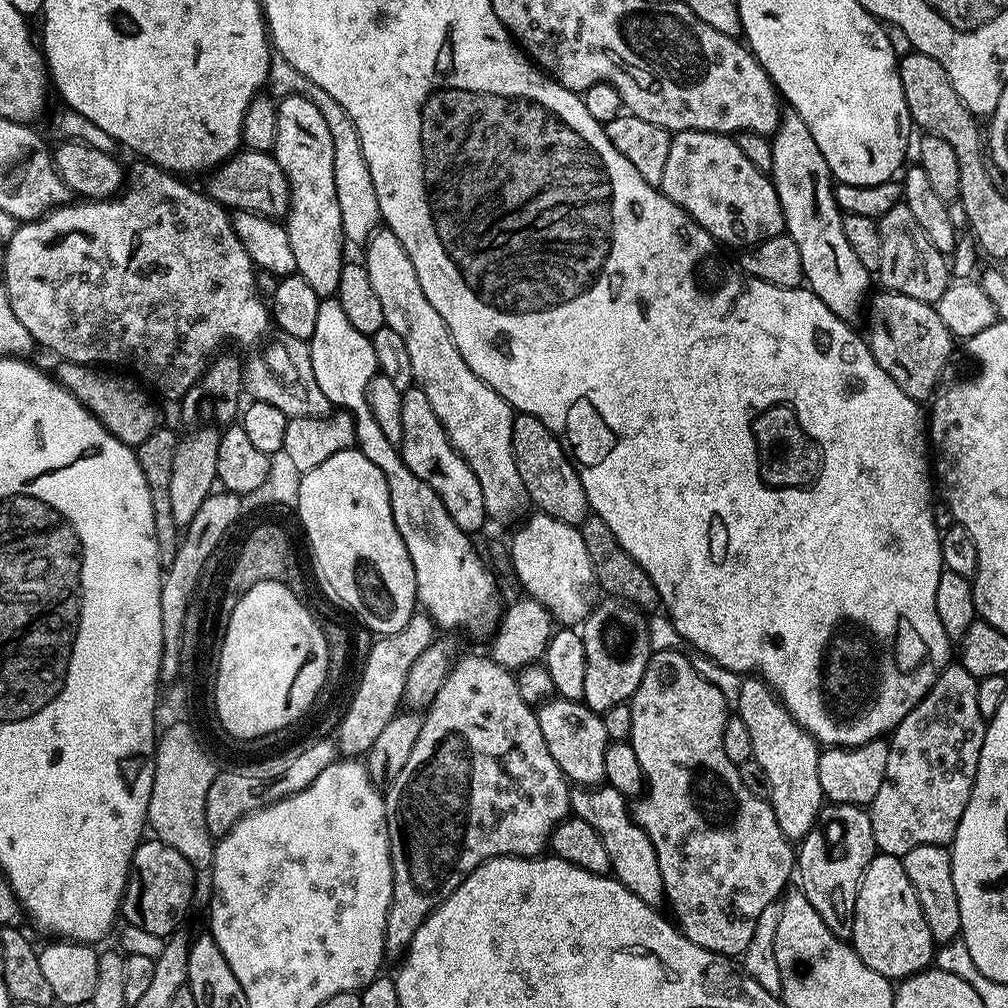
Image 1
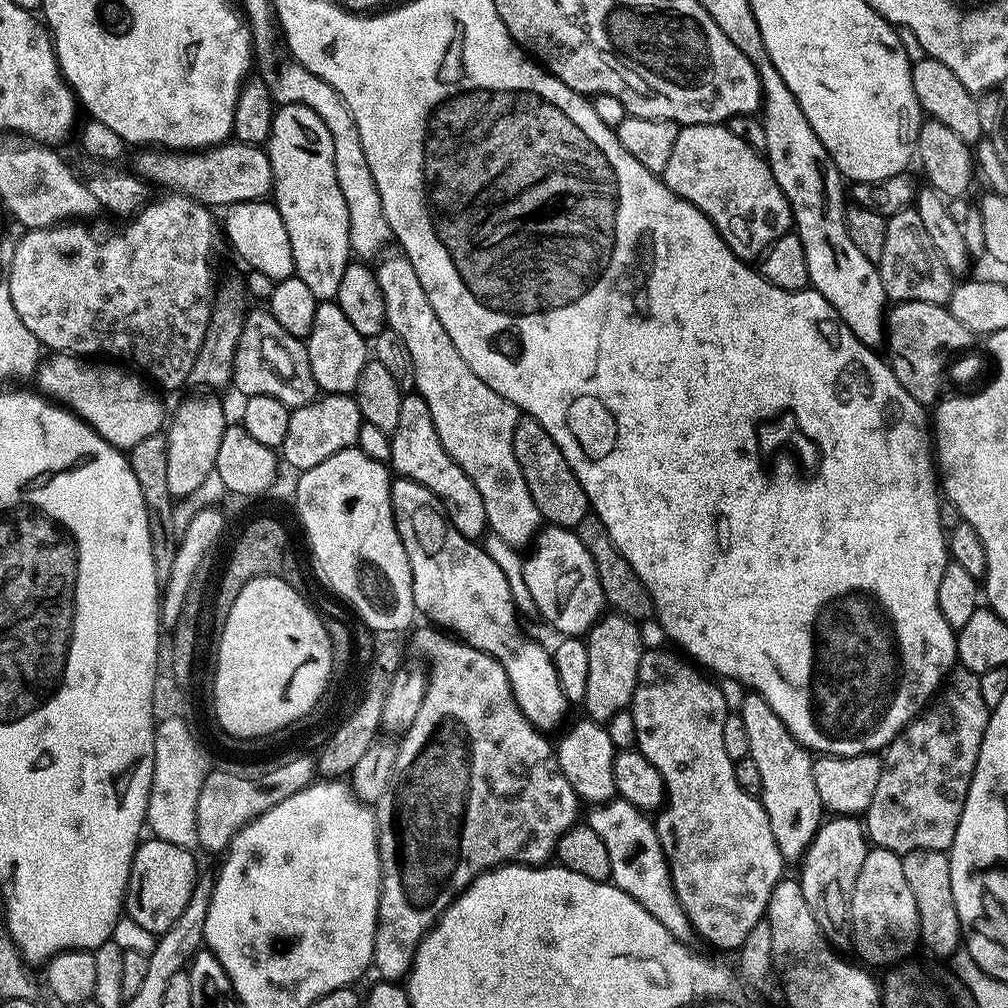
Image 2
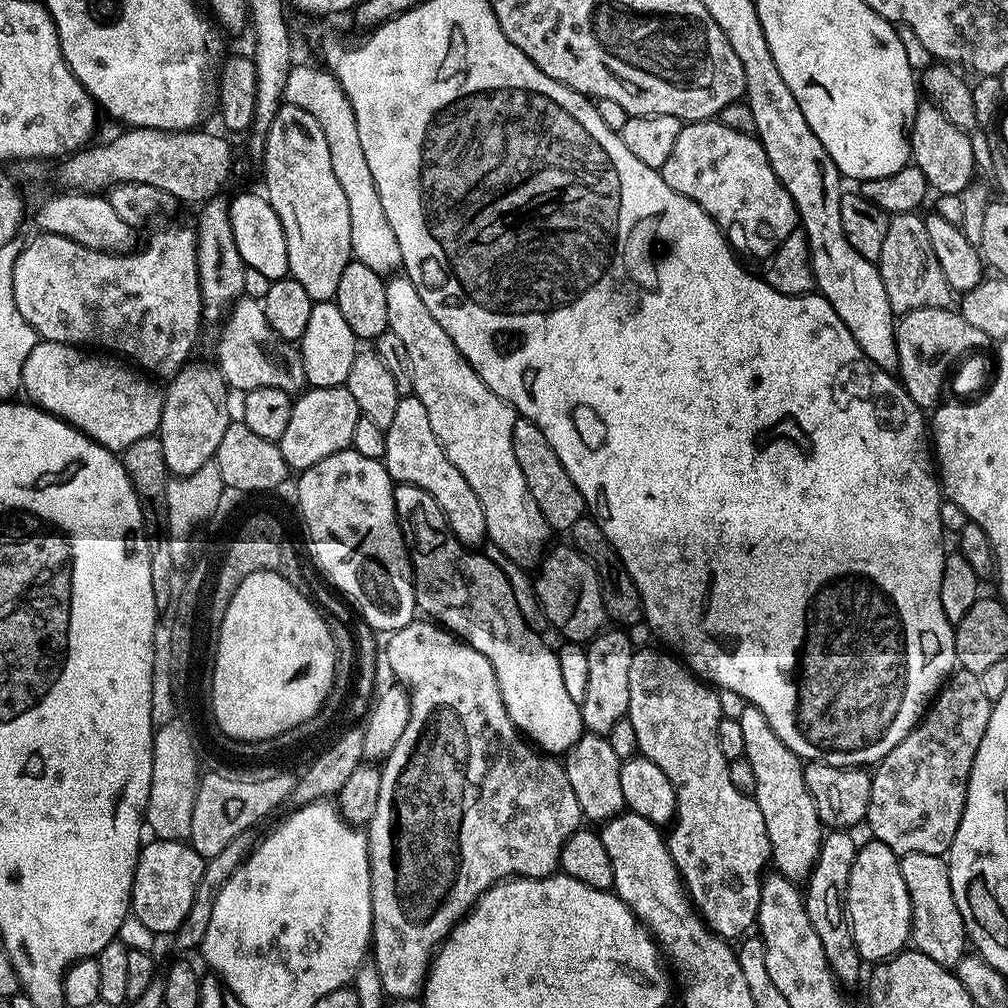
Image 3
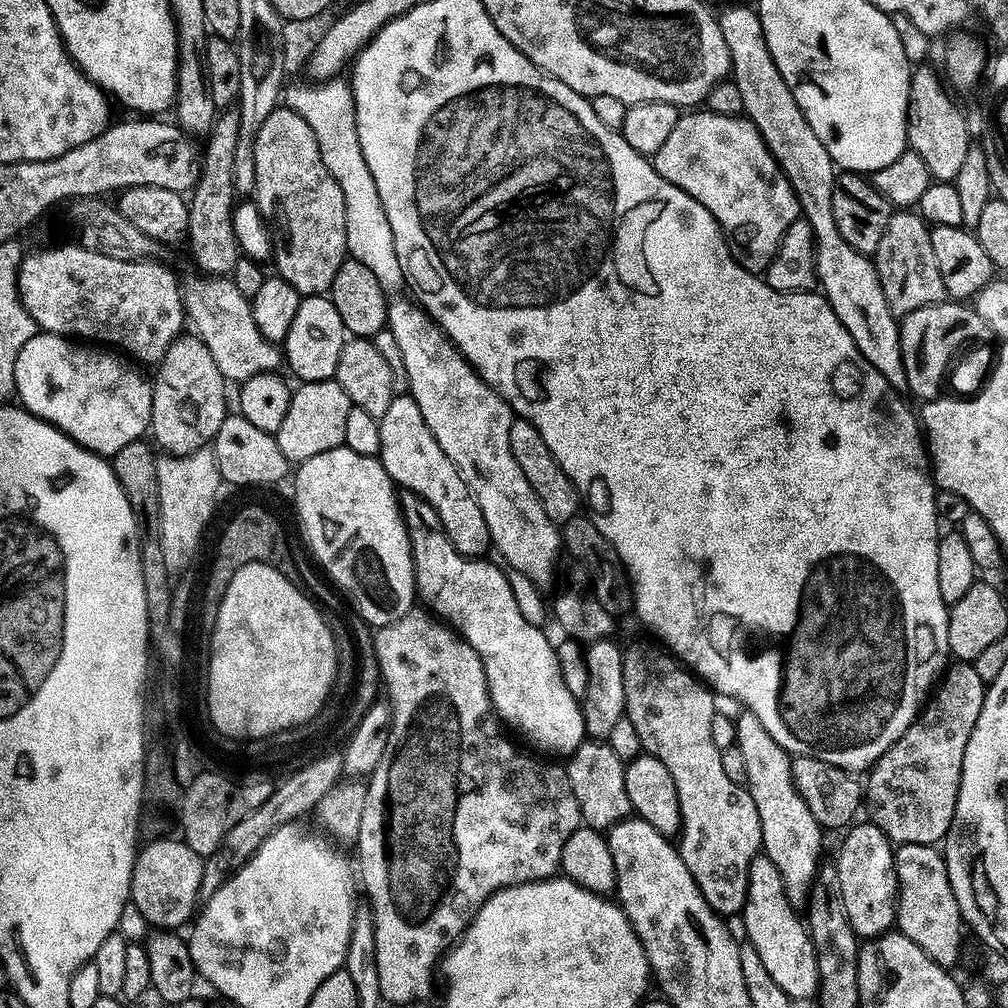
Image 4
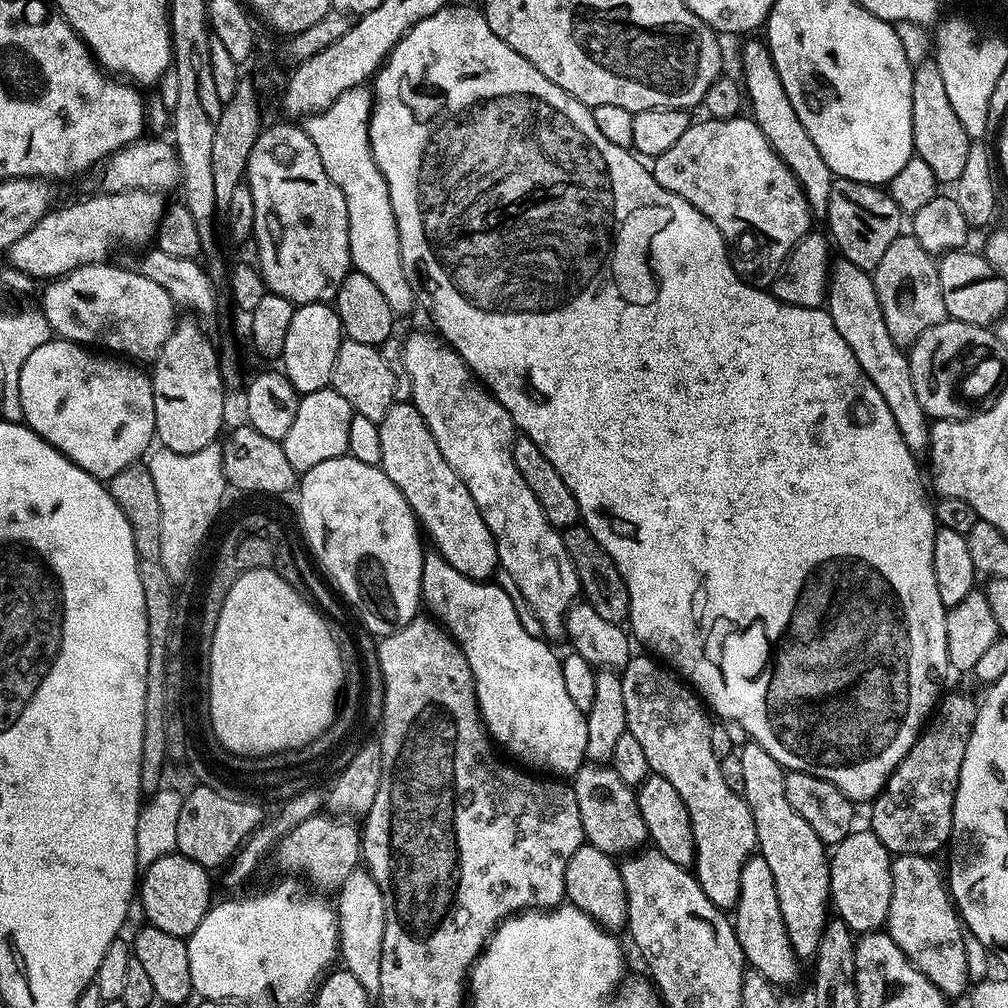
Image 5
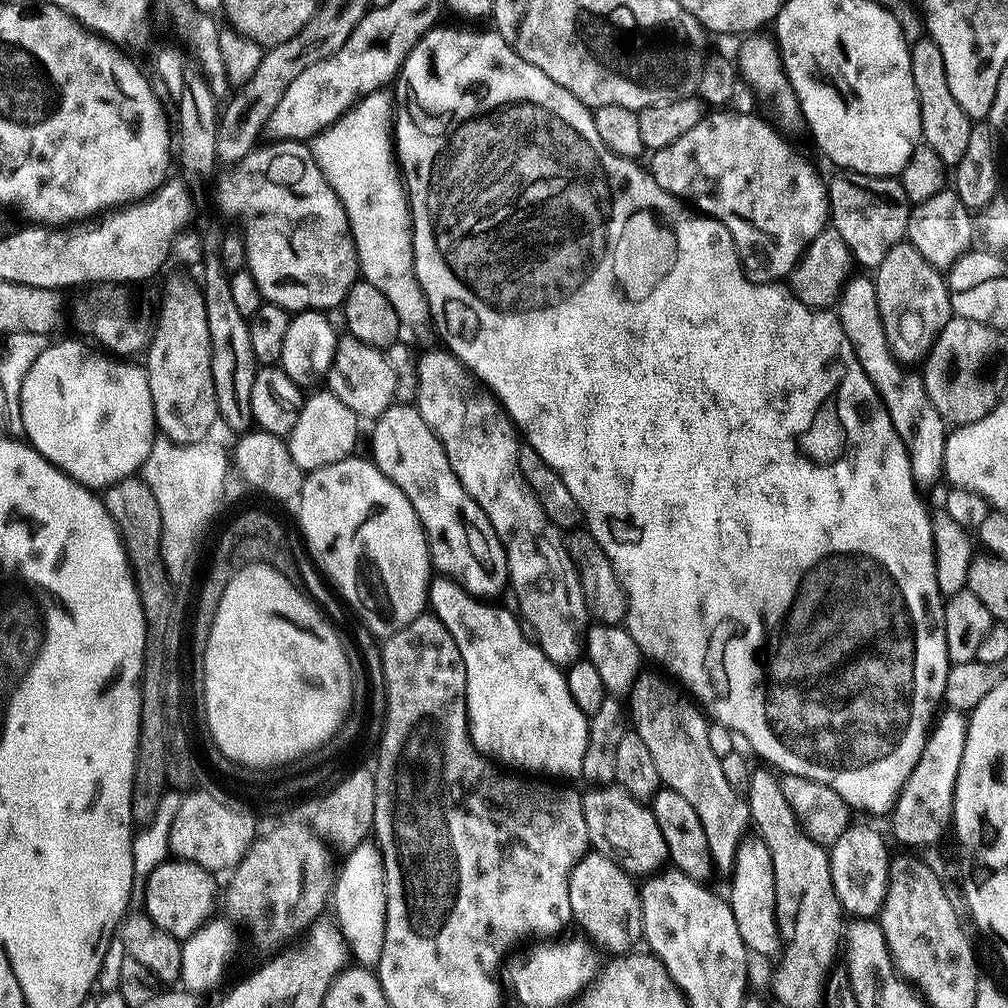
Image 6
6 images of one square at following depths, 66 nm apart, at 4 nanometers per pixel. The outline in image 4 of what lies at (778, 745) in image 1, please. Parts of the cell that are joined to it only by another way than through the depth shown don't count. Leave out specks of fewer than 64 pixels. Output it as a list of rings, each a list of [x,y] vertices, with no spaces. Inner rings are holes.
[[[741,711],[736,717],[736,747],[742,750],[746,762],[747,790],[750,798],[754,798],[754,806],[758,806],[758,822],[762,822],[763,855],[778,866],[778,874],[782,874],[782,882],[786,890],[786,898],[790,898],[793,908],[800,910],[807,905],[812,886],[822,867],[820,860],[820,824],[810,814],[810,806],[802,802],[792,777],[793,757],[770,738],[769,732],[754,718],[750,711]]]

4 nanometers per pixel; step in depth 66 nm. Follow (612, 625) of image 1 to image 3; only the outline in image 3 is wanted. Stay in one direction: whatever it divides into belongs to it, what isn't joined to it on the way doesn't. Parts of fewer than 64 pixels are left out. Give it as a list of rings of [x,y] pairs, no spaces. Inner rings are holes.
[[[619,627],[610,628],[597,632],[587,645],[586,698],[582,698],[580,703],[585,729],[597,736],[607,736],[610,730],[614,730],[614,722],[625,719],[630,706],[630,662],[634,651],[632,637]]]

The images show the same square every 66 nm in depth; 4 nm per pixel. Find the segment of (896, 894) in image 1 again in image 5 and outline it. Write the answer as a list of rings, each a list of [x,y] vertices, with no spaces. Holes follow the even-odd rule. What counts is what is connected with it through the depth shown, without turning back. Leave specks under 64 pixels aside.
[[[853,830],[841,844],[835,845],[830,852],[828,873],[830,874],[830,904],[835,915],[846,922],[853,933],[874,932],[885,927],[890,910],[892,893],[892,861],[888,848],[870,830]]]

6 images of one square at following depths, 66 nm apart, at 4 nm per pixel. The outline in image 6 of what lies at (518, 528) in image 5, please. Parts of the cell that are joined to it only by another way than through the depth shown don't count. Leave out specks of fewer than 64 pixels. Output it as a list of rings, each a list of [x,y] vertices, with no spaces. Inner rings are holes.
[[[443,347],[440,348],[419,353],[416,362],[418,390],[414,407],[420,411],[422,418],[426,418],[426,426],[430,426],[430,430],[434,430],[442,442],[446,458],[450,458],[450,466],[454,474],[458,474],[458,482],[462,482],[466,494],[470,494],[470,498],[482,506],[490,518],[490,526],[494,526],[498,538],[504,544],[510,592],[516,595],[516,600],[520,603],[519,615],[534,633],[536,643],[546,658],[550,658],[550,662],[561,666],[573,664],[581,659],[584,652],[586,609],[580,579],[570,554],[564,548],[564,536],[561,529],[552,524],[550,518],[546,518],[546,510],[542,510],[534,490],[530,490],[526,478],[522,478],[522,470],[518,470],[518,450],[522,440],[516,425],[508,417],[508,411],[458,357]]]

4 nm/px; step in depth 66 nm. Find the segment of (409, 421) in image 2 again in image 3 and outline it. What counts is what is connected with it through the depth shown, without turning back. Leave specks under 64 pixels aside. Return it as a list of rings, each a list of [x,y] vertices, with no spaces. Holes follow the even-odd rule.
[[[415,394],[400,397],[394,419],[384,432],[382,463],[396,484],[409,484],[426,490],[426,494],[430,494],[430,498],[434,498],[434,502],[442,506],[454,534],[462,543],[469,546],[485,543],[488,531],[486,514],[482,514],[482,502],[478,502],[478,494],[470,490],[470,482],[466,482],[466,478],[458,474],[458,466],[454,466],[454,462],[446,458],[438,438],[434,438],[426,406],[422,406]]]

